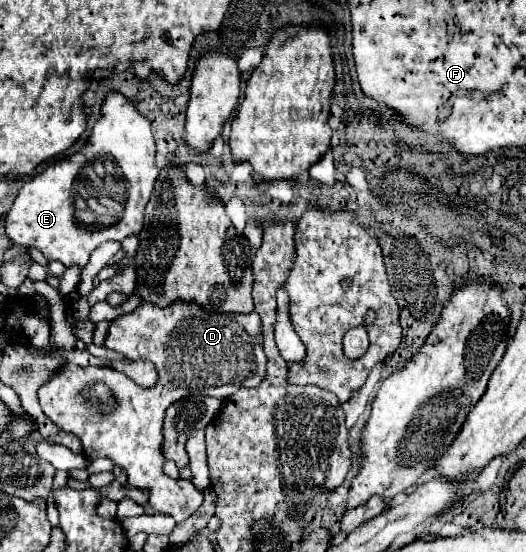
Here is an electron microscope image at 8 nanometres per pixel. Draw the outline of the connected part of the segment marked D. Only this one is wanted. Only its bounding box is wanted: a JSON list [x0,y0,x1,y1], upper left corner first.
[39,304,267,524]

